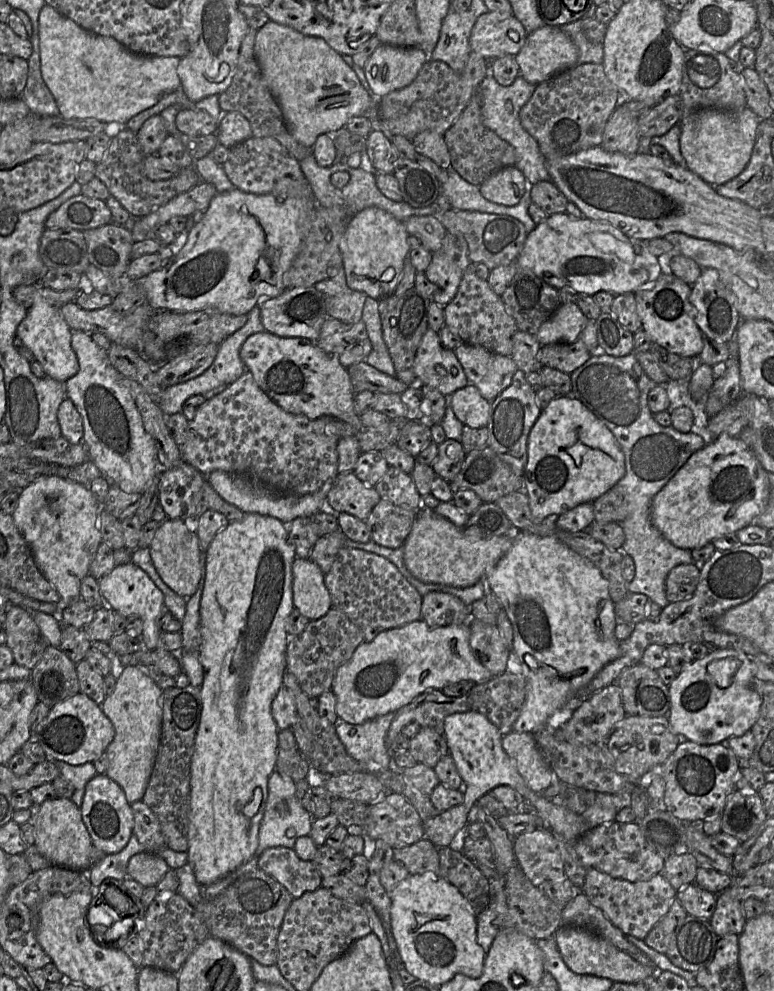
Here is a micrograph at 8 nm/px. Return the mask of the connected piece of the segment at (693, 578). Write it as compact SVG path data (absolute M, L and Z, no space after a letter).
M680 564L669 572L665 591L669 602L680 602L689 599L695 592L700 577L700 566Z

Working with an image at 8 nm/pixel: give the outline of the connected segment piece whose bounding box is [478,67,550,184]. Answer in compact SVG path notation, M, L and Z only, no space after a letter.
M489 67L478 89L481 94L483 124L514 147L516 157L514 166L524 174L527 183L532 184L550 180L546 166L547 159L542 154L537 141L525 130L520 121L520 110L530 99L537 85L518 76L512 84L502 86L494 79Z

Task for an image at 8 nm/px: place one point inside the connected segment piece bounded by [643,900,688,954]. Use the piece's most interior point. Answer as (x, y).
(659, 938)

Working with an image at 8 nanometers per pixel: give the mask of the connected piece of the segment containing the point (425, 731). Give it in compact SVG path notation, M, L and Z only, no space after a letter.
M421 727L420 731L410 738L408 750L418 763L432 769L443 756L449 755L445 738L428 727Z

